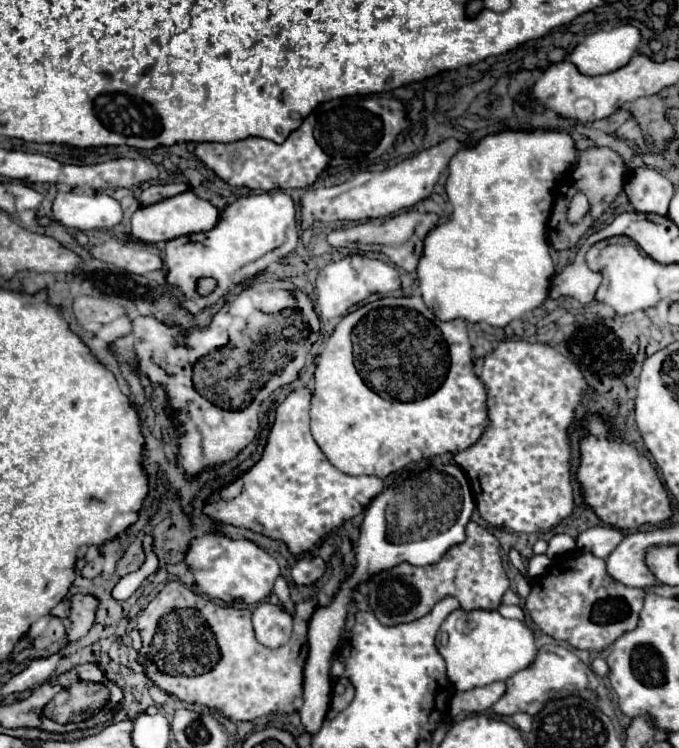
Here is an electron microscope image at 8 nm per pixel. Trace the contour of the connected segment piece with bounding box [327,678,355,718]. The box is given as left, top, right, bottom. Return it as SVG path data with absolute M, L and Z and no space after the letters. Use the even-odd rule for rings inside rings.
M339 678L333 684L333 696L331 696L331 708L327 712L327 718L337 716L343 708L347 708L347 704L353 700L355 688L347 678Z

